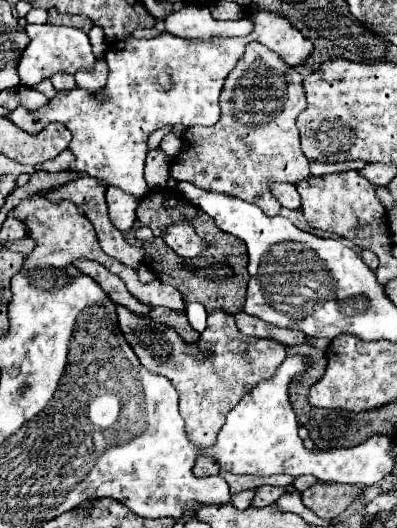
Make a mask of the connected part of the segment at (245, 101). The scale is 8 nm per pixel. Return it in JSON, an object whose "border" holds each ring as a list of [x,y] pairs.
{"border":[[[251,41],[235,69],[227,75],[227,81],[221,89],[221,117],[211,127],[187,127],[183,131],[181,151],[169,163],[169,175],[177,181],[189,181],[207,191],[221,191],[227,195],[241,197],[259,205],[267,215],[277,215],[281,205],[271,193],[271,183],[293,183],[311,177],[309,159],[301,151],[299,129],[295,127],[297,115],[305,109],[305,93],[301,87],[303,75],[297,69],[291,69],[277,53],[271,53],[265,45]]]}

